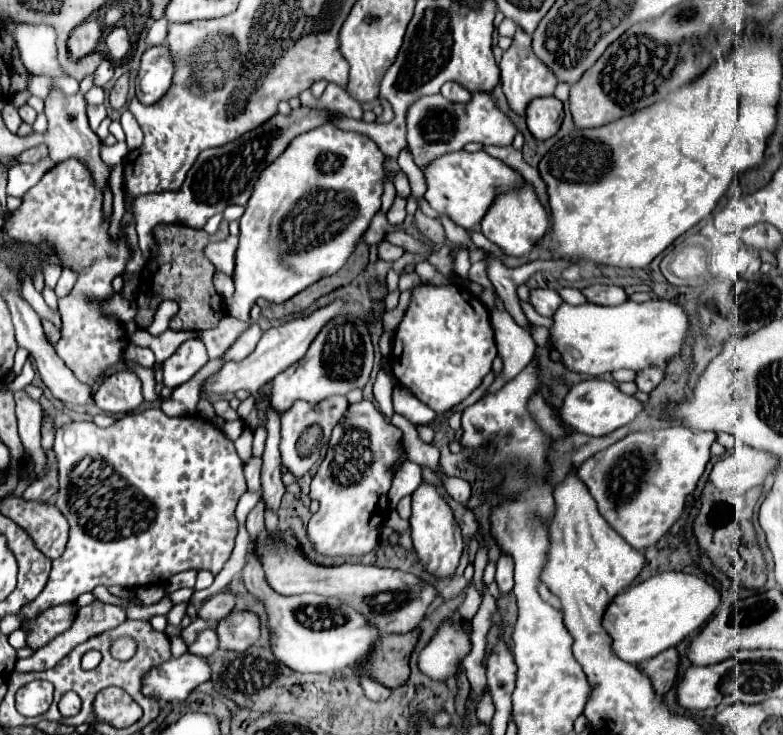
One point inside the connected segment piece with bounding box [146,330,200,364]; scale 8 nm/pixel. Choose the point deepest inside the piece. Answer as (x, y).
(165, 344)

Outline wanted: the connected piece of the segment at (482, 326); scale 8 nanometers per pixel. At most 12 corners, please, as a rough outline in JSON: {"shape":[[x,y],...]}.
{"shape":[[422,284],[396,328],[394,378],[436,414],[496,358],[488,308]]}

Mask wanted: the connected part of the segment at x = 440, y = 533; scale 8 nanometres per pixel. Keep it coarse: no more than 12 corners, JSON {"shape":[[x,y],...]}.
{"shape":[[412,494],[412,542],[422,566],[452,576],[464,538],[446,498]]}

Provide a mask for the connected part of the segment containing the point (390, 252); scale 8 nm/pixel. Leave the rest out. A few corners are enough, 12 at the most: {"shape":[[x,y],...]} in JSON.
{"shape":[[390,242],[378,244],[378,254],[384,260],[398,260],[404,248]]}

